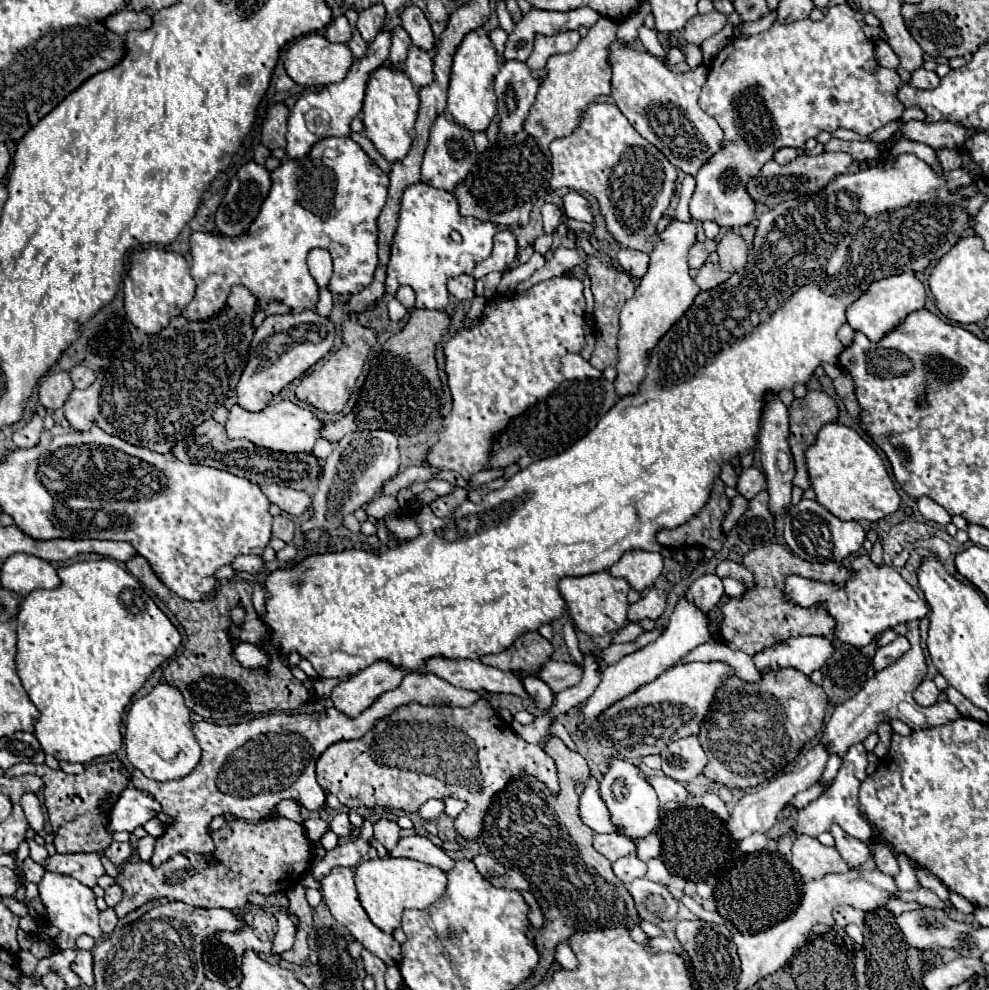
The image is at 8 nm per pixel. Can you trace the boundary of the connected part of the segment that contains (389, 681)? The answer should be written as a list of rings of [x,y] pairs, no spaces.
[[[383,659],[383,661],[369,665],[367,669],[359,671],[349,681],[335,685],[331,699],[335,701],[335,707],[341,713],[345,713],[349,717],[357,717],[381,693],[399,687],[399,683],[405,675],[407,675],[407,669]]]

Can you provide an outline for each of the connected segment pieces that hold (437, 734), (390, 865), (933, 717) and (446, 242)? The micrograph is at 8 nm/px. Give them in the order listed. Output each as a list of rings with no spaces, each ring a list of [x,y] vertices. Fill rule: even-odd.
[[[477,701],[471,707],[423,707],[417,703],[403,705],[393,715],[381,719],[361,739],[339,741],[317,759],[317,781],[321,789],[339,797],[341,803],[349,809],[385,807],[415,813],[427,799],[443,801],[445,797],[453,797],[465,801],[467,807],[455,819],[455,833],[467,841],[473,841],[481,835],[485,813],[491,807],[495,795],[511,781],[525,775],[533,775],[553,795],[559,793],[553,757],[541,745],[529,745],[527,741],[519,739],[511,725],[501,721],[489,701]]]
[[[369,859],[357,865],[355,885],[369,919],[381,931],[393,933],[401,925],[403,909],[425,909],[445,893],[447,875],[441,869],[415,859]]]
[[[909,625],[907,627],[907,639],[911,643],[911,649],[901,657],[897,659],[893,665],[885,667],[883,671],[875,673],[865,685],[863,689],[847,699],[845,703],[837,705],[835,711],[833,711],[833,717],[831,721],[827,723],[825,727],[825,733],[823,733],[823,739],[821,741],[829,741],[829,753],[839,753],[839,755],[845,755],[845,751],[855,745],[855,743],[861,743],[867,735],[875,733],[877,731],[877,725],[883,723],[883,721],[891,721],[891,719],[901,719],[903,723],[907,723],[911,729],[917,729],[917,725],[909,719],[909,707],[913,707],[915,711],[923,713],[929,723],[933,727],[937,725],[947,725],[955,719],[961,719],[963,715],[957,711],[955,705],[951,705],[949,701],[943,701],[937,703],[935,707],[921,707],[915,703],[915,699],[911,697],[911,693],[917,689],[917,685],[923,681],[923,675],[927,675],[927,663],[925,663],[925,655],[923,655],[923,649],[921,649],[921,637],[919,637],[919,627],[917,625]]]
[[[425,183],[411,185],[401,201],[399,225],[391,243],[391,259],[387,265],[387,295],[395,295],[401,285],[409,285],[417,295],[417,307],[445,311],[449,305],[447,279],[461,273],[471,273],[477,261],[489,257],[493,249],[493,235],[497,227],[489,221],[477,221],[475,217],[463,217],[459,213],[457,199],[441,189],[433,189]],[[451,231],[459,231],[463,241],[455,243]]]

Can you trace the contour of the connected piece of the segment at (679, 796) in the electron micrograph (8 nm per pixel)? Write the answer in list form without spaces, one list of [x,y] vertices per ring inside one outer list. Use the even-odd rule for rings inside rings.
[[[663,775],[663,777],[647,777],[647,781],[655,787],[661,803],[669,803],[669,801],[685,803],[689,799],[689,791],[683,787],[683,783],[675,779],[669,779]]]

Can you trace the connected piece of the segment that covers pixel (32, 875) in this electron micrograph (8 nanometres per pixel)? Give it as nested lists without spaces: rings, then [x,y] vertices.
[[[27,857],[27,859],[23,861],[23,873],[25,873],[25,879],[27,879],[27,881],[41,883],[41,877],[43,877],[45,869],[43,869],[39,863],[35,863],[31,857]]]

